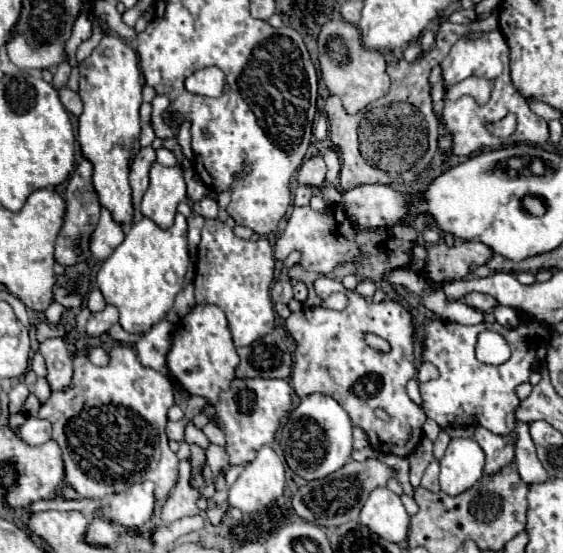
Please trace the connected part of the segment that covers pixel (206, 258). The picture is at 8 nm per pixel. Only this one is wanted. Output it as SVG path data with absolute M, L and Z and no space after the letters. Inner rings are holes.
M206 219L202 229L202 241L198 245L198 271L194 277L196 303L218 305L230 325L230 333L236 347L254 343L254 339L274 329L276 311L270 299L270 287L274 281L274 253L266 237L256 241L240 239L220 219Z

